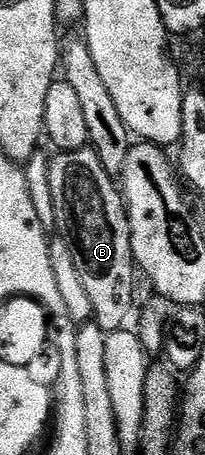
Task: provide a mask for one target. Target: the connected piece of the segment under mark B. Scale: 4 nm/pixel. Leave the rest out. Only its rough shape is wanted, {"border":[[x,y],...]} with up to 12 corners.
{"border":[[86,147],[50,160],[56,232],[106,334],[135,262],[118,182]]}

